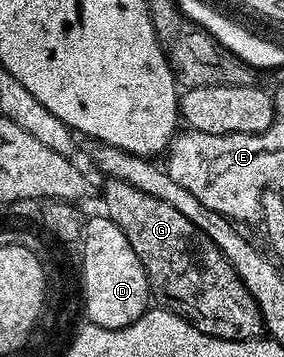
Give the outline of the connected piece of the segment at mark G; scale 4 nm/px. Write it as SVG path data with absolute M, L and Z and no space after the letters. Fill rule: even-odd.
M108 178L104 184L104 212L129 239L130 247L145 267L148 290L154 300L156 297L156 302L162 308L170 310L175 316L185 318L202 334L213 338L250 341L256 340L264 332L262 315L253 295L249 293L240 276L233 270L232 264L225 259L224 253L213 243L209 235L201 231L181 211L174 210L169 203L154 199L153 195L146 195L127 181Z

